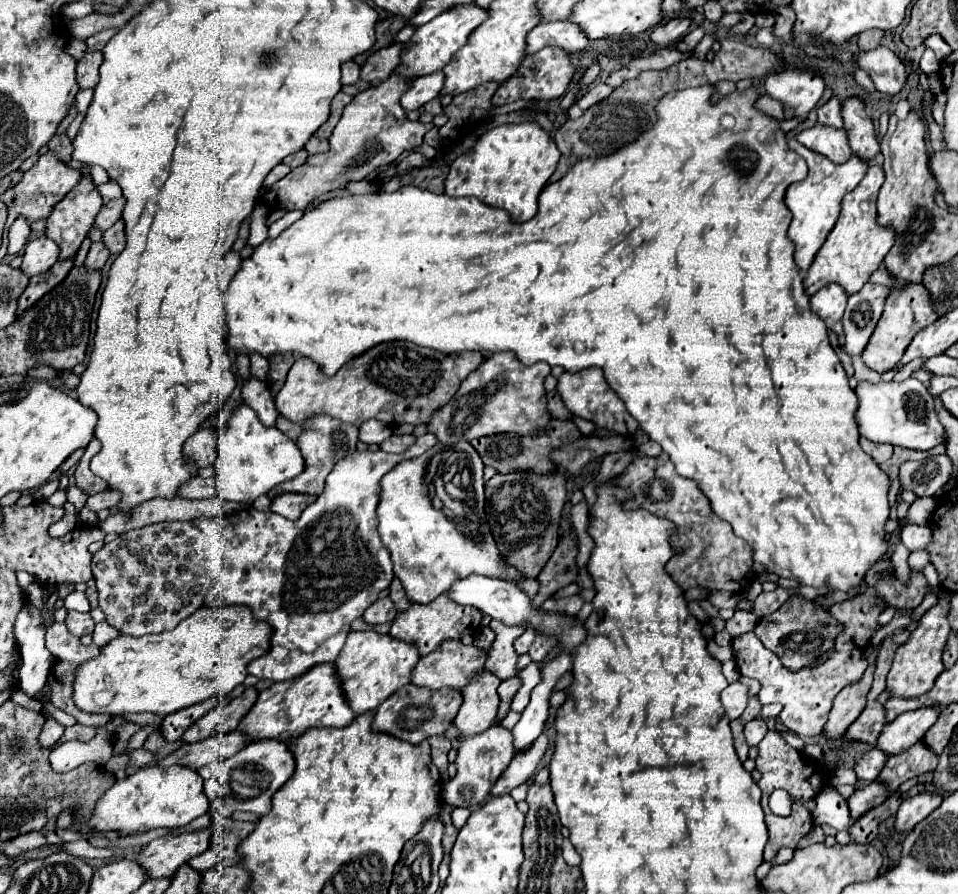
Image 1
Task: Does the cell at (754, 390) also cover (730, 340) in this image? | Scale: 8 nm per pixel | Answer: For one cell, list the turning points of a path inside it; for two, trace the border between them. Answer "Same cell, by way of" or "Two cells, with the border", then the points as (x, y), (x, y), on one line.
Same cell, by way of (767, 389), (759, 360)

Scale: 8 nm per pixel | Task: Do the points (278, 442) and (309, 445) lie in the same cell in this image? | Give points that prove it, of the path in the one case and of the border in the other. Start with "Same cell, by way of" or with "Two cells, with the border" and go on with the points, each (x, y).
Two cells, with the border (269, 496), (272, 489), (286, 481), (295, 479), (305, 471), (305, 461), (297, 442)

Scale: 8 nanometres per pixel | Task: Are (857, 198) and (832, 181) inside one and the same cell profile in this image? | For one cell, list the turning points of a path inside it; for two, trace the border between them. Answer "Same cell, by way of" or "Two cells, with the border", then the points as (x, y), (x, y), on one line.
Two cells, with the border (825, 242), (840, 216), (842, 199), (846, 196), (846, 193), (852, 191), (862, 181), (870, 166)

